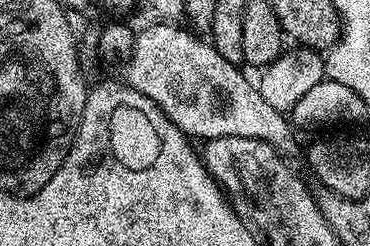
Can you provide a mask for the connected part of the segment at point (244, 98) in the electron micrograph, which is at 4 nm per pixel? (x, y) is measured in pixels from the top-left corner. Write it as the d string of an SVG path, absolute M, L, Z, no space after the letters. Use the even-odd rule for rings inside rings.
M151 24L144 32L140 31L135 38L135 49L126 61L126 83L136 91L150 98L164 115L176 124L188 138L200 136L206 142L213 138L236 136L237 138L257 138L267 140L275 148L287 150L291 144L292 125L282 112L273 110L269 102L261 98L258 87L247 81L242 67L229 62L220 54L215 45L200 38L187 28L178 28L175 24Z

